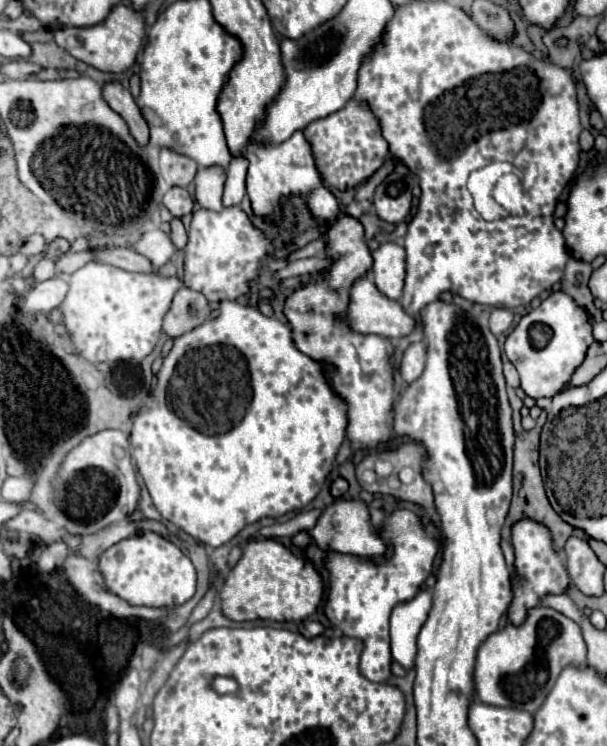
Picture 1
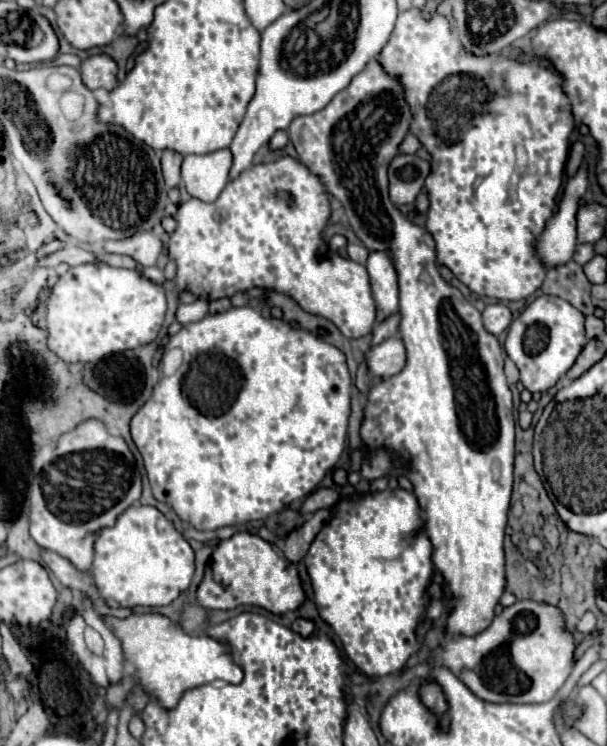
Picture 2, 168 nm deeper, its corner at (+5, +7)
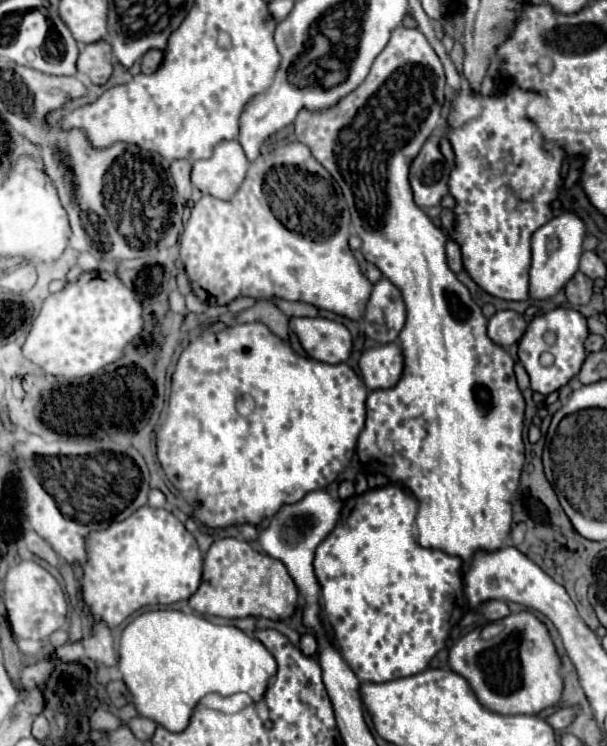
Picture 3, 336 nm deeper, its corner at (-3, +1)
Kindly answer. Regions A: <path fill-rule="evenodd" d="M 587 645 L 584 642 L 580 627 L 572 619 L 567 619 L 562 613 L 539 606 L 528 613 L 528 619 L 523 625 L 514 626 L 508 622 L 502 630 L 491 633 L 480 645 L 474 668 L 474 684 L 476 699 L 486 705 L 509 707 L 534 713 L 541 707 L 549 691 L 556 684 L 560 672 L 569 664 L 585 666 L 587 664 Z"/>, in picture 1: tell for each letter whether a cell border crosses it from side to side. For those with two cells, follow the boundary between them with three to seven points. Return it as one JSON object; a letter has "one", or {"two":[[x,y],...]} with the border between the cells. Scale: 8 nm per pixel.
{"A":"one"}

